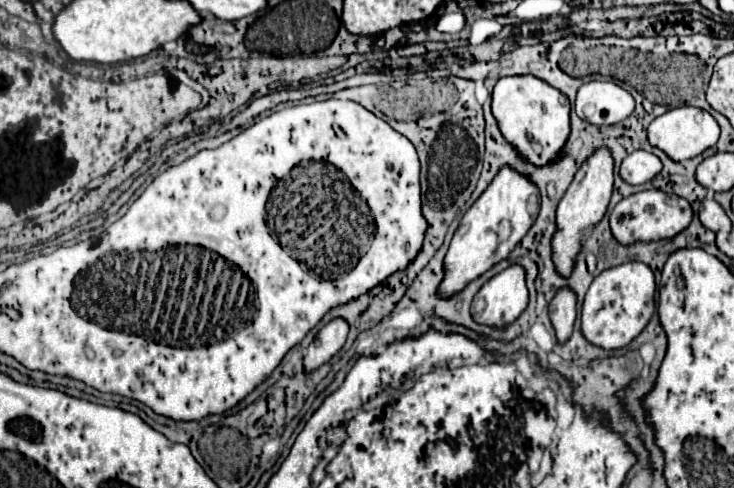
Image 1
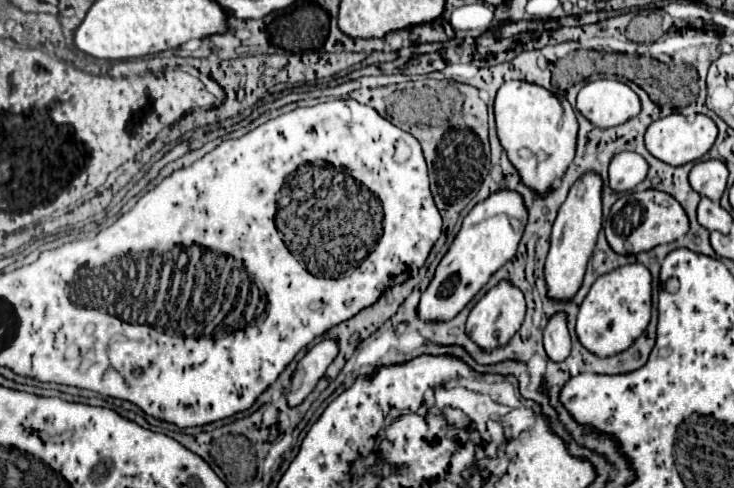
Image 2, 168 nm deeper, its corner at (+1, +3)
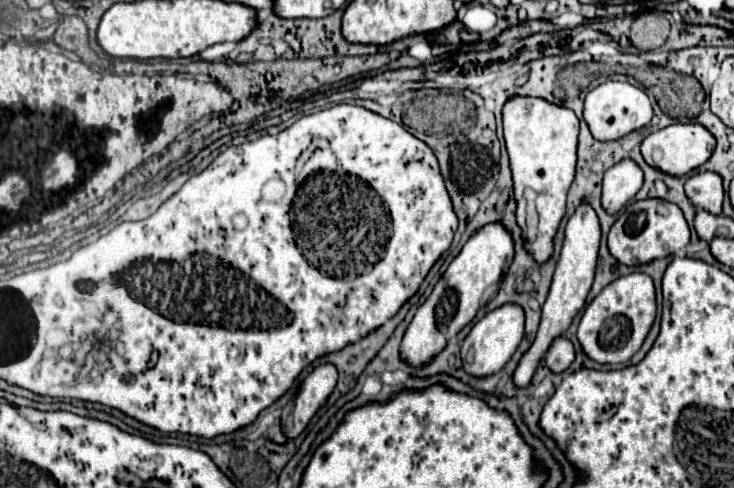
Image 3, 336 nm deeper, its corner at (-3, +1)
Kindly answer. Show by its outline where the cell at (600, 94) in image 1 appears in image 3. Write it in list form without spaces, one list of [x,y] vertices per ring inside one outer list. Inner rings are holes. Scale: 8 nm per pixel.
[[[611,80],[611,82],[605,82],[605,84],[593,88],[587,94],[583,116],[585,116],[585,122],[589,124],[591,134],[597,140],[605,142],[605,140],[617,140],[633,130],[647,126],[653,116],[653,108],[651,108],[651,102],[643,90],[639,90],[627,82]]]

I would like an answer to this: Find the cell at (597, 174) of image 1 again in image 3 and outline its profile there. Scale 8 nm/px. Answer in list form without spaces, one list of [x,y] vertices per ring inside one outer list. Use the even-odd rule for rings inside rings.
[[[583,202],[583,204],[577,206],[577,210],[573,212],[573,216],[569,218],[569,222],[565,226],[563,248],[561,248],[559,262],[557,262],[555,272],[553,272],[553,282],[551,282],[551,288],[549,288],[549,296],[543,304],[543,316],[541,316],[541,326],[539,326],[537,338],[531,344],[531,348],[525,352],[525,356],[521,358],[521,362],[519,362],[519,366],[513,374],[513,380],[515,380],[517,386],[527,386],[531,382],[531,376],[537,368],[537,362],[543,358],[543,354],[547,352],[551,342],[569,328],[575,314],[585,306],[585,298],[587,298],[587,294],[591,290],[591,284],[593,284],[599,240],[601,240],[601,224],[599,224],[597,212],[593,210],[591,204]]]

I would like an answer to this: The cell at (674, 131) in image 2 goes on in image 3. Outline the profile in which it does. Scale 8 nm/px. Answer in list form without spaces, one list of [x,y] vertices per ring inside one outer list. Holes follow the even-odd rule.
[[[671,124],[657,132],[651,132],[643,144],[641,154],[649,166],[655,166],[671,176],[683,176],[701,164],[705,164],[715,148],[715,136],[703,124]]]

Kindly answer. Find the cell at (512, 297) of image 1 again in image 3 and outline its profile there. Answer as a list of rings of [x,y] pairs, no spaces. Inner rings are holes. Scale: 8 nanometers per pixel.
[[[503,304],[491,312],[487,312],[461,344],[461,358],[463,358],[463,368],[471,376],[489,376],[499,372],[507,360],[515,354],[521,338],[523,338],[523,326],[525,326],[525,314],[519,304]]]

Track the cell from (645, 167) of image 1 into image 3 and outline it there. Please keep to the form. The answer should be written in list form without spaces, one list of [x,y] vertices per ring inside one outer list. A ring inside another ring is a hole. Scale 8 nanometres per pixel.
[[[625,158],[611,166],[603,178],[603,196],[601,204],[609,214],[615,214],[625,206],[643,186],[643,170],[631,160]]]

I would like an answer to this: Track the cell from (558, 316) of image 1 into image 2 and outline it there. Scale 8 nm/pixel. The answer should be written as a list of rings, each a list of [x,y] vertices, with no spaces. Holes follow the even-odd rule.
[[[555,314],[549,320],[549,324],[545,328],[545,336],[543,336],[543,346],[545,346],[549,360],[553,360],[553,362],[563,362],[569,356],[571,338],[569,338],[567,320],[563,314]]]

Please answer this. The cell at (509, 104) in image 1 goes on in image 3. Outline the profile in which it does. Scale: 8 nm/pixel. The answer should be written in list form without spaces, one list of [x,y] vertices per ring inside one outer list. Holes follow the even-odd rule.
[[[515,96],[509,98],[503,106],[503,136],[505,146],[511,160],[513,172],[513,188],[517,198],[517,220],[523,226],[527,218],[527,202],[525,188],[533,188],[537,192],[537,212],[539,212],[539,232],[537,238],[527,244],[529,252],[537,262],[545,262],[553,250],[553,236],[557,226],[565,214],[565,198],[567,190],[575,176],[577,164],[577,136],[579,136],[579,118],[573,110],[565,106],[555,106],[545,98],[531,96]]]

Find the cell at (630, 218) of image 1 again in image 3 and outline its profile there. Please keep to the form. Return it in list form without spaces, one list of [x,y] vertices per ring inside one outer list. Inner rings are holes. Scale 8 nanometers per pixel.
[[[647,198],[629,202],[623,210],[619,210],[619,216],[609,230],[609,250],[621,264],[639,266],[657,258],[665,258],[669,254],[683,252],[689,244],[689,238],[691,230],[679,206],[661,198]]]

